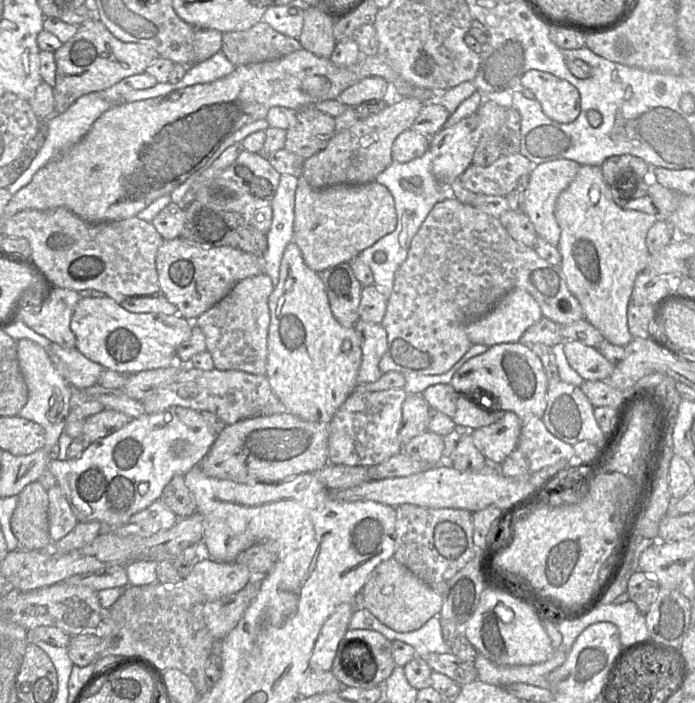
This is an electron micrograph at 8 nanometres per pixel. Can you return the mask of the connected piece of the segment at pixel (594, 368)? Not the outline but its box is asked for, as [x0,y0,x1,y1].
[563,340,615,380]

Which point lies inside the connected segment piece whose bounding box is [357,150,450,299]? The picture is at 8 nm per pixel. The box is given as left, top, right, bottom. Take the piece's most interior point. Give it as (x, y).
(415, 189)

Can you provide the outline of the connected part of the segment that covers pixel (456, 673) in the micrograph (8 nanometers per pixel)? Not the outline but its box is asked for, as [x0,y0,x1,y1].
[423,653,478,686]

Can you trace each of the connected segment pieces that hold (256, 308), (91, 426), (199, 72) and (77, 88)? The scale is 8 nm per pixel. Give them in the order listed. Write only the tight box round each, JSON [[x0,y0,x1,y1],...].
[[192,272,274,375],[82,410,131,443],[173,50,236,91],[54,16,160,115]]

